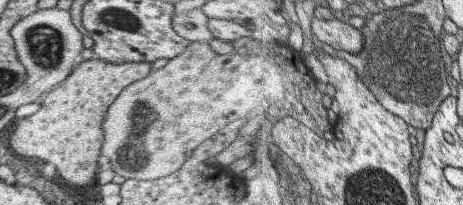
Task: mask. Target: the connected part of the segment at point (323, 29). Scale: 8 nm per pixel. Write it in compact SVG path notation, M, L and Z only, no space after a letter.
M336 17L331 20L313 18L312 33L321 42L325 42L326 45L330 45L336 50L358 54L362 51L362 47L364 47L362 31L352 27L349 22L343 22Z

